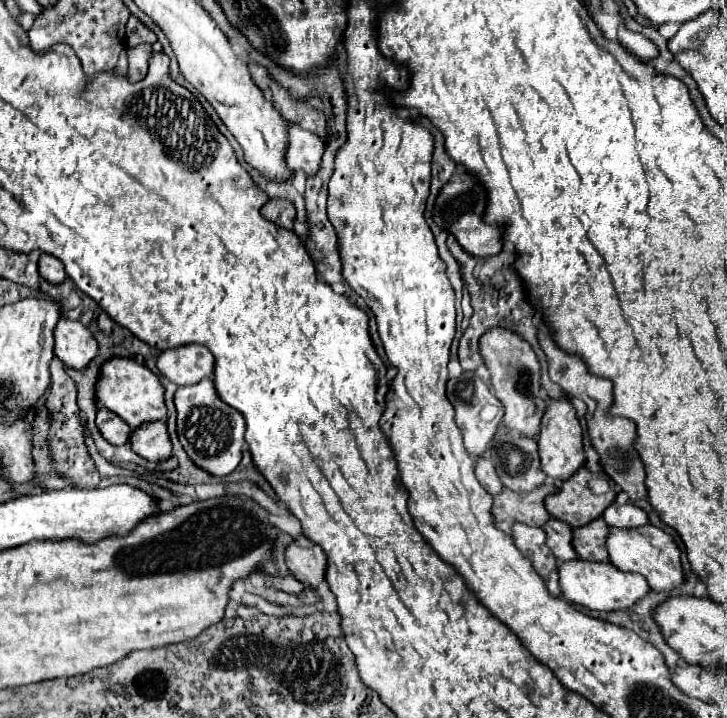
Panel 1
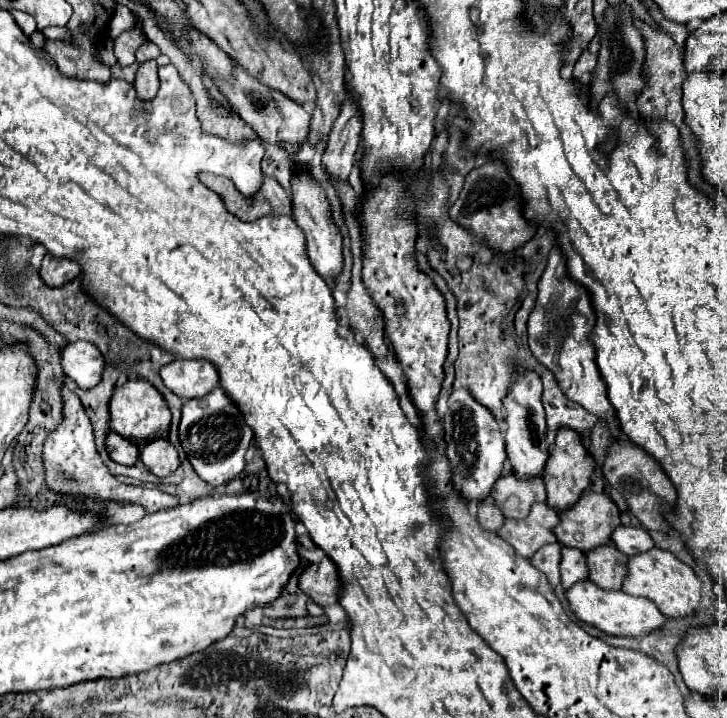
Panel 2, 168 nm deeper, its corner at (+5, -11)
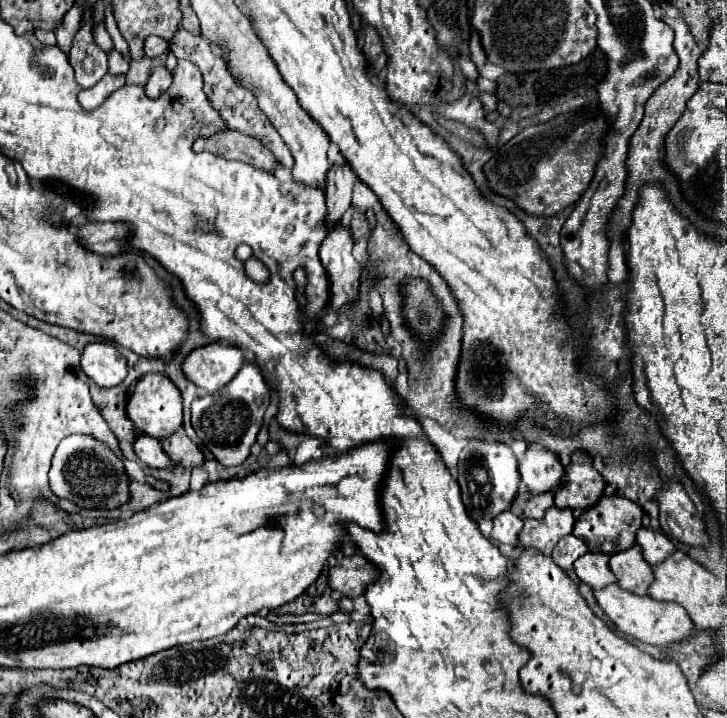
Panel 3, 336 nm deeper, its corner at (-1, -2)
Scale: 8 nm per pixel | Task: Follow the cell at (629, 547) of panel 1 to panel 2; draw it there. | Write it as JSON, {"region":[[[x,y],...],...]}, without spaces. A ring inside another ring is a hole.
{"region":[[[651,548],[647,552],[627,556],[627,574],[623,578],[623,592],[653,600],[665,616],[683,618],[699,608],[701,582],[695,576],[695,572],[687,564],[679,562],[671,552],[661,548]]]}

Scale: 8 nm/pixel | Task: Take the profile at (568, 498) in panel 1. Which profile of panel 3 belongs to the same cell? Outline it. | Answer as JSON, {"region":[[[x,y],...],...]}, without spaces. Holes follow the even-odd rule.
{"region":[[[613,495],[613,497],[601,497],[597,505],[589,507],[587,511],[581,513],[581,517],[575,523],[575,537],[581,537],[589,551],[593,553],[607,553],[607,555],[615,555],[621,553],[625,549],[629,549],[631,545],[635,545],[635,533],[641,527],[641,519],[643,519],[643,509],[629,501],[623,495]]]}

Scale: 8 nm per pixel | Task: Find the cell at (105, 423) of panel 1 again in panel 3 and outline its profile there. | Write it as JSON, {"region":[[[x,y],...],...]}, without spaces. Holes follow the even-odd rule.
{"region":[[[137,435],[137,441],[135,441],[135,453],[137,457],[153,467],[153,469],[173,469],[175,463],[169,459],[169,455],[163,451],[161,447],[161,441],[159,439],[153,439],[149,435]]]}

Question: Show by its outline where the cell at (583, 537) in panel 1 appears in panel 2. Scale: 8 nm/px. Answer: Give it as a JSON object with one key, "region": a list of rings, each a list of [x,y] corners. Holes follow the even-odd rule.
{"region":[[[613,542],[585,552],[585,558],[591,582],[605,590],[621,590],[627,556],[621,554]]]}

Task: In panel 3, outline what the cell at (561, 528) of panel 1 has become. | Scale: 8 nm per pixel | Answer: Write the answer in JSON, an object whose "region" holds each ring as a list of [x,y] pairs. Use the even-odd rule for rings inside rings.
{"region":[[[587,553],[575,561],[577,577],[591,589],[601,589],[615,583],[615,575],[609,567],[609,557],[603,553]]]}

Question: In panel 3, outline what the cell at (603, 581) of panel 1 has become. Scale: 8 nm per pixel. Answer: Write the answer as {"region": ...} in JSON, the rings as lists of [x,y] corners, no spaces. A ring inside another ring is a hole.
{"region":[[[617,583],[595,591],[595,597],[617,629],[635,637],[641,643],[649,643],[657,647],[671,647],[675,643],[689,639],[695,631],[691,617],[677,603],[659,603],[659,601],[653,601],[651,597],[639,597],[639,595],[623,591]]]}

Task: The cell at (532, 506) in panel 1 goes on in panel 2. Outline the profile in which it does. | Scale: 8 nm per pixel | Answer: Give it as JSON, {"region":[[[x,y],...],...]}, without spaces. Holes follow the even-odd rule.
{"region":[[[537,502],[531,506],[527,518],[513,520],[505,518],[503,526],[497,530],[497,534],[509,542],[517,556],[529,558],[537,548],[555,542],[553,536],[553,524],[557,524],[559,514],[549,508],[545,502]]]}

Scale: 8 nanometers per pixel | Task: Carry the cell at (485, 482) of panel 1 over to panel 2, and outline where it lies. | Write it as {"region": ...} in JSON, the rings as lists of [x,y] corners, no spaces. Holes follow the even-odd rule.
{"region":[[[485,498],[483,502],[479,502],[477,506],[477,520],[485,530],[495,532],[501,524],[503,524],[503,512],[501,508],[495,504],[495,500]]]}

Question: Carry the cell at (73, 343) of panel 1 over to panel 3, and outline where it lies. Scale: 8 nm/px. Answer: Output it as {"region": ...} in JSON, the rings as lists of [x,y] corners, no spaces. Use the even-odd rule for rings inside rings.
{"region":[[[91,343],[81,353],[81,367],[99,387],[115,387],[127,377],[127,359],[111,343]]]}

